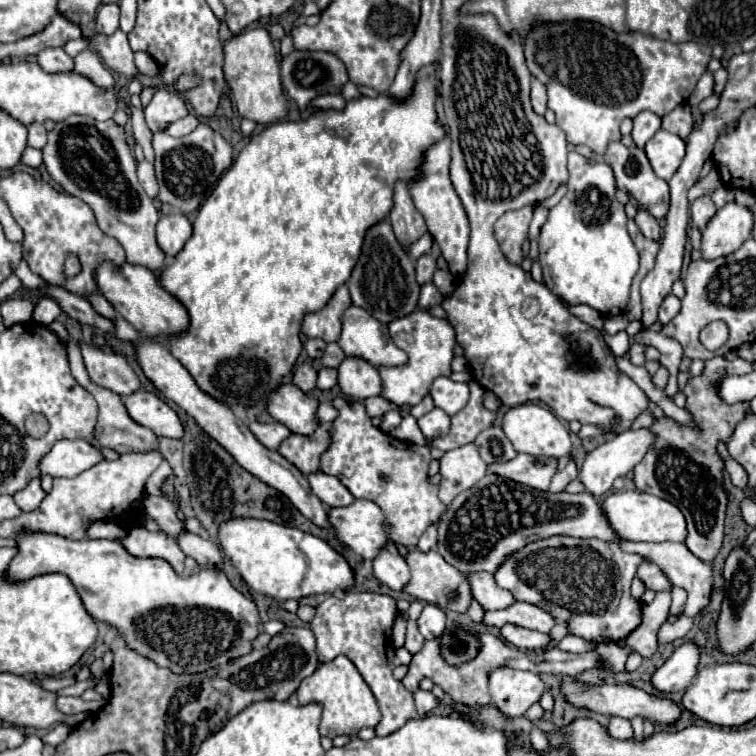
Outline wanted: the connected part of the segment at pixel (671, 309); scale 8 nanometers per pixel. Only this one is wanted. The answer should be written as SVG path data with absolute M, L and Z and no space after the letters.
M669 294L669 296L663 300L661 308L659 308L659 322L661 322L661 324L669 324L669 322L679 314L679 308L681 308L681 300L675 298L673 294Z

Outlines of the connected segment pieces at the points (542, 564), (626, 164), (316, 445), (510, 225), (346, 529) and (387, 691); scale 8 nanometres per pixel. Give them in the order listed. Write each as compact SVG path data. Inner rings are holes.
M551 536L513 552L493 576L499 588L509 590L515 600L543 608L559 622L561 618L567 620L573 636L595 644L619 642L643 622L641 602L629 592L641 560L639 554L627 554L617 548L617 544L597 538L581 540L571 536Z
M611 142L605 156L603 156L603 160L613 168L617 188L625 190L629 194L631 202L639 210L647 210L655 218L665 218L665 214L669 210L669 186L667 186L665 180L655 176L655 172L649 166L649 160L647 160L647 156L641 148L627 148L621 142Z
M321 424L315 430L315 436L295 436L289 434L287 440L279 446L279 454L287 458L293 466L297 466L303 474L311 474L319 470L319 456L329 444L329 428L331 424Z
M537 204L523 206L521 210L511 210L505 212L497 222L495 222L495 238L501 246L501 252L511 264L521 264L523 252L521 246L527 238L527 228L533 218L533 210Z
M355 500L347 508L329 508L329 524L337 538L355 554L373 560L389 540L383 528L383 512L371 500Z
M341 592L343 596L327 596L315 612L311 620L311 630L317 638L317 654L319 662L331 662L339 654L345 654L361 672L365 682L369 684L373 696L377 698L379 710L383 714L381 722L375 726L377 736L387 736L399 730L405 722L419 718L411 692L403 688L399 680L393 678L393 664L389 658L395 656L395 648L391 646L391 626L397 618L397 600L385 594L357 594L357 592Z

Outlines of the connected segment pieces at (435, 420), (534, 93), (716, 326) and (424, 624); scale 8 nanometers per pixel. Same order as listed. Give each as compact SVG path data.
M433 408L425 416L421 416L417 420L417 424L427 438L437 438L437 436L443 436L449 432L449 416L437 408Z
M533 80L533 84L531 84L531 104L533 104L533 110L537 114L541 114L541 116L545 114L545 110L547 110L547 88L539 80Z
M711 322L701 330L701 342L709 350L721 348L727 342L727 338L729 338L729 330L723 322Z
M427 604L419 616L419 630L425 638L437 638L447 626L447 616L437 604Z

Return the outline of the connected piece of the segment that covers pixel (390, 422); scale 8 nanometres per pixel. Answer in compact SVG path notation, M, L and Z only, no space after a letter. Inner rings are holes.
M391 410L391 412L387 412L387 414L383 416L381 430L383 430L383 432L391 432L391 430L395 430L395 428L399 426L399 422L401 421L401 414L399 414L399 412L395 412L395 410Z

